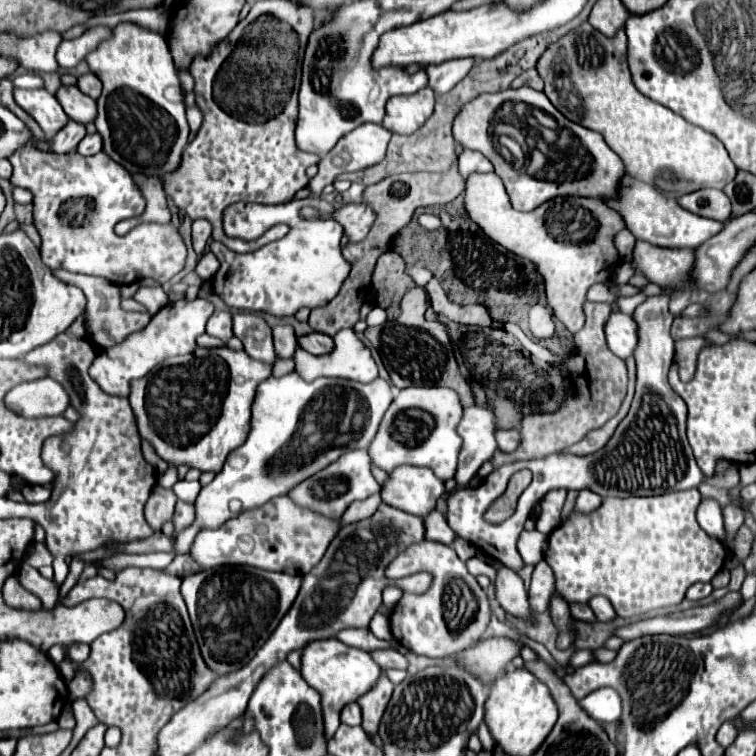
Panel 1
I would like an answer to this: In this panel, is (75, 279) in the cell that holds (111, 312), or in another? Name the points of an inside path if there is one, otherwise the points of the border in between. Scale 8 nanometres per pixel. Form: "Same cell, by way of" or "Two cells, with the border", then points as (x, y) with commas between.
Same cell, by way of (96, 316), (91, 292)

